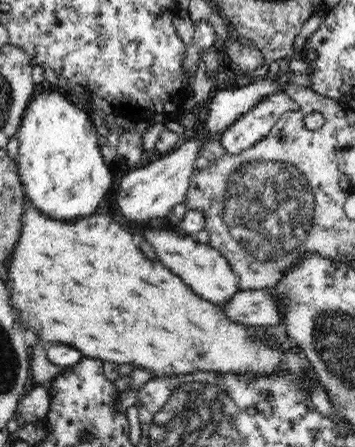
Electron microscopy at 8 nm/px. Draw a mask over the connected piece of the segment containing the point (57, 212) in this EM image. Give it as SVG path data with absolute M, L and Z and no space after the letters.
M48 85L39 88L39 93L30 99L17 132L17 171L26 186L25 199L30 205L52 219L75 221L94 214L98 206L101 206L112 186L112 172L98 146L98 133L90 112L58 88Z

